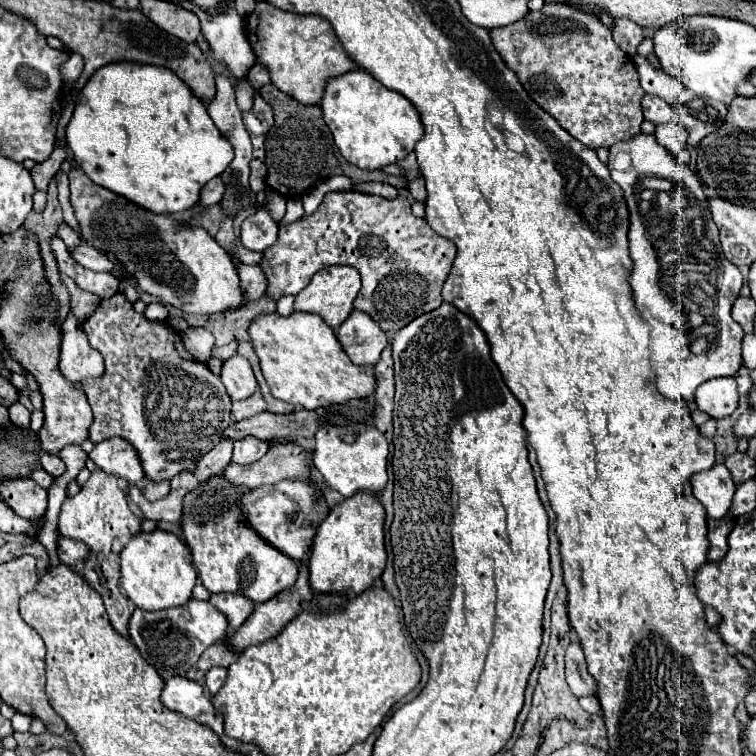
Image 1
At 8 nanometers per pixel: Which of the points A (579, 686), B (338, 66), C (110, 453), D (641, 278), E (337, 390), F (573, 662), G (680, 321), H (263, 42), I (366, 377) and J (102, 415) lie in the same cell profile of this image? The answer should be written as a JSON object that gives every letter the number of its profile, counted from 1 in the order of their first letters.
{"A":1,"B":2,"C":3,"D":4,"E":5,"F":1,"G":4,"H":2,"I":5,"J":6}

